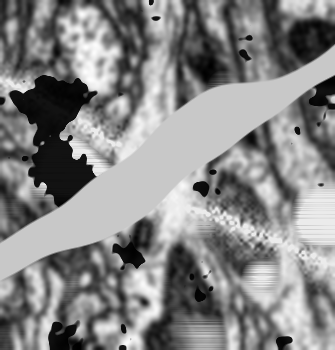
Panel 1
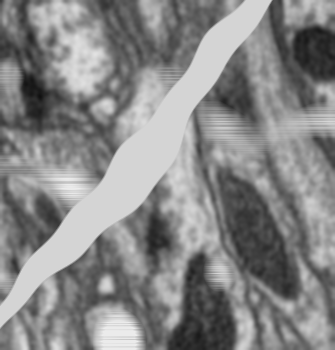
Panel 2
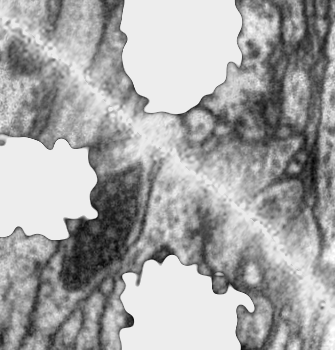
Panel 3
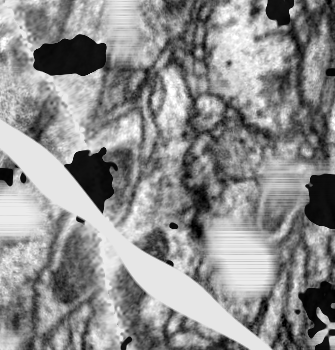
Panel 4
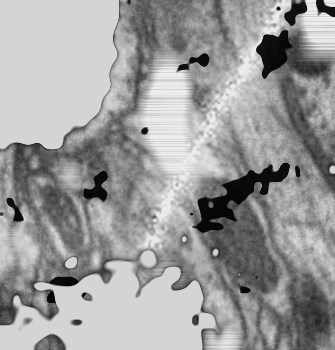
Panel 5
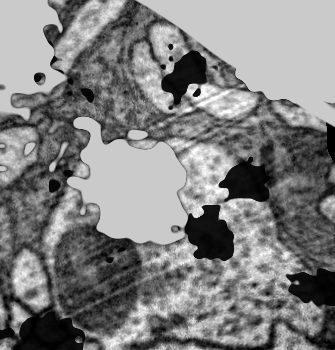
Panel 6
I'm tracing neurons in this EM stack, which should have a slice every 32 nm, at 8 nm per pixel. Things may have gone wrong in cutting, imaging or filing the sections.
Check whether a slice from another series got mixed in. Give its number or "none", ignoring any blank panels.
6

